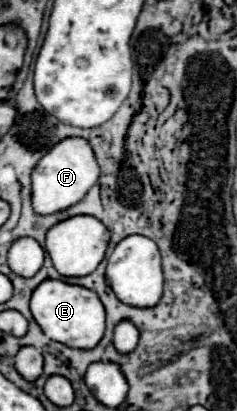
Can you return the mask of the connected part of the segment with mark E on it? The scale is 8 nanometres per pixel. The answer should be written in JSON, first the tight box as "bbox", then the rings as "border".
{"bbox":[30,280,104,348],"border":[[[44,280],[32,292],[30,312],[48,338],[70,348],[94,348],[104,336],[104,308],[98,294],[64,280]]]}

